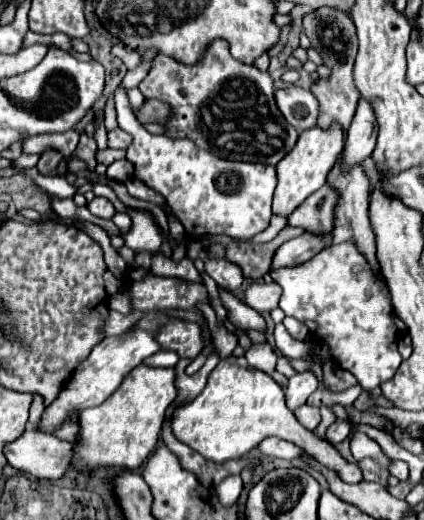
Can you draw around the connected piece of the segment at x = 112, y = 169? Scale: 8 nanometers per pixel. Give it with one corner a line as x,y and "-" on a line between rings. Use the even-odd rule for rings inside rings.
116,160
108,166
106,176
112,180
118,180
118,182
126,182
132,176
132,164
128,160

